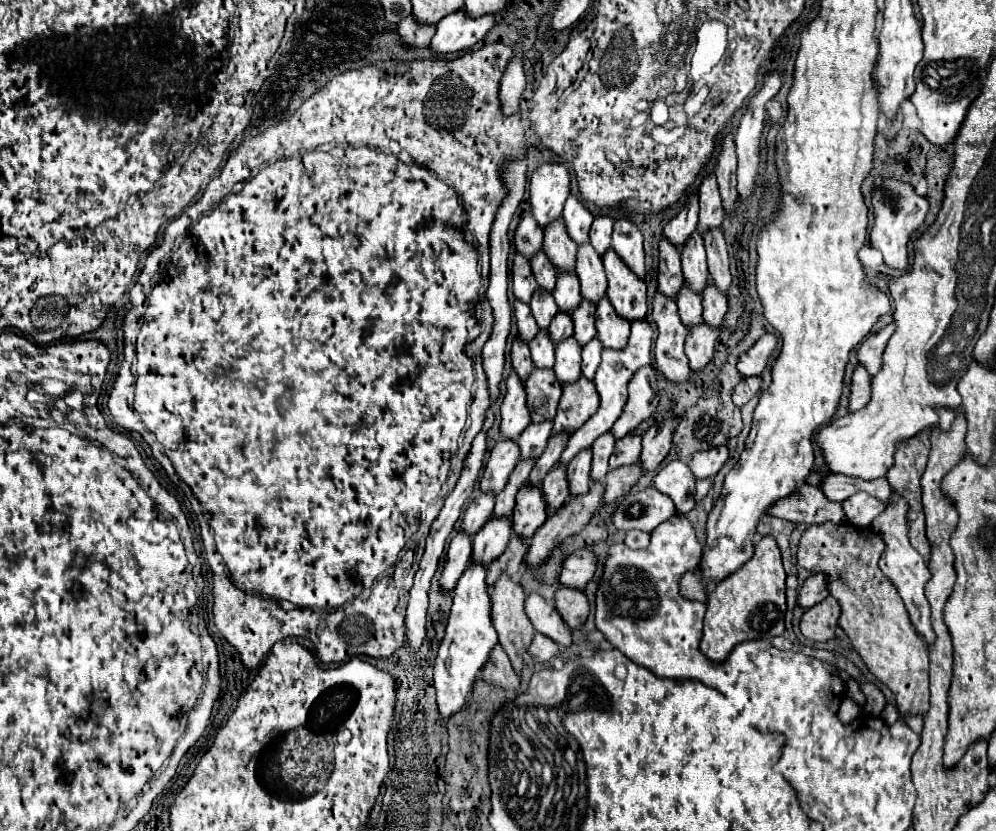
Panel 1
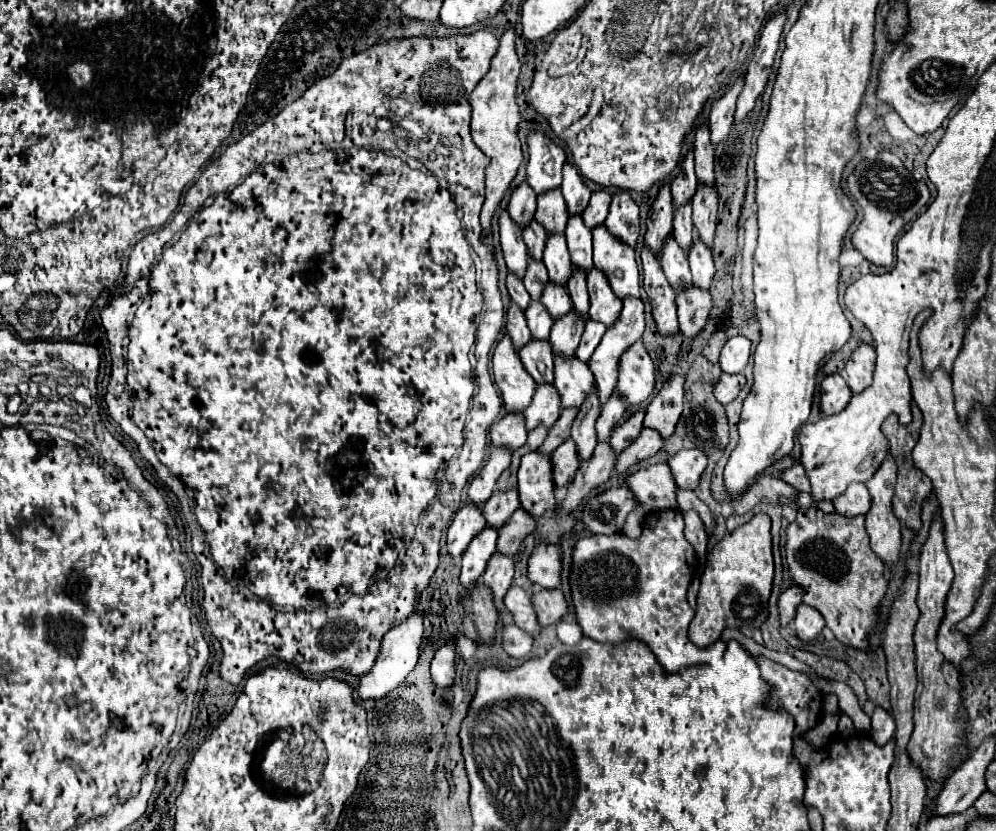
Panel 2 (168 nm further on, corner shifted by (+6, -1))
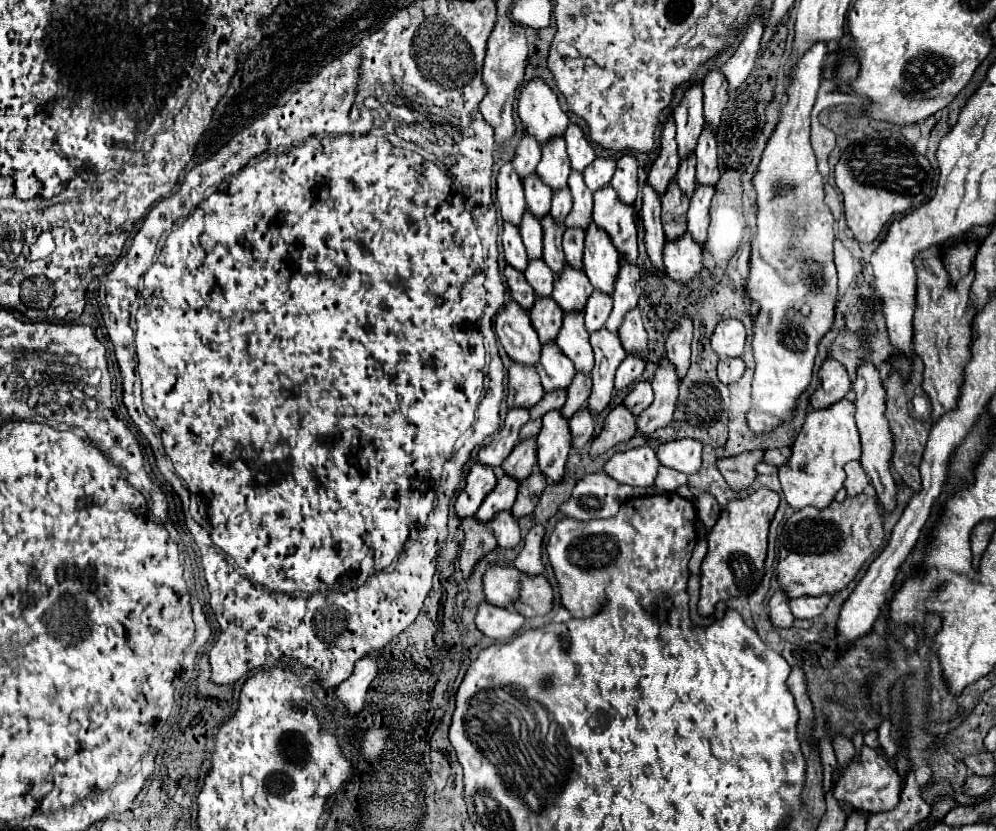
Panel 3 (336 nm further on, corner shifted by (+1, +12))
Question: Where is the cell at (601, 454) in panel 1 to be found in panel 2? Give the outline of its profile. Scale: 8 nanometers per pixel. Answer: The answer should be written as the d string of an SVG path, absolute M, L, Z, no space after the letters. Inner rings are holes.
M614 390L614 394L610 396L610 402L606 402L596 422L596 432L598 432L600 442L606 442L610 438L612 428L622 420L624 412L626 412L626 402L622 402L622 398L618 398L618 392Z

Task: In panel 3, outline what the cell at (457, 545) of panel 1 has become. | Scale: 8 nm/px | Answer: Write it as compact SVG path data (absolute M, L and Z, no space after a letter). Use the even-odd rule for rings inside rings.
M475 463L467 473L465 489L459 493L459 497L455 501L457 517L461 521L467 517L473 517L477 513L479 505L483 503L483 499L491 493L491 489L495 489L495 485L497 485L497 477L495 477L493 469L487 469L485 465Z

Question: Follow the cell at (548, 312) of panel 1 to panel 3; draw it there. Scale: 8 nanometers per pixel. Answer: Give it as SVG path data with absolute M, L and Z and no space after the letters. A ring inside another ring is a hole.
M527 213L523 217L523 225L521 225L519 233L525 243L527 257L543 259L543 227L539 221L535 221L535 217L531 217L531 213Z

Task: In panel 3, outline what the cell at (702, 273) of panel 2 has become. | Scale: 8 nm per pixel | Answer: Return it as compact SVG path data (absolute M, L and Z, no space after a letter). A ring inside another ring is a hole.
M697 185L695 197L691 199L691 207L687 213L687 229L697 245L703 245L707 241L707 227L711 221L709 207L711 207L713 193L715 193L715 189Z

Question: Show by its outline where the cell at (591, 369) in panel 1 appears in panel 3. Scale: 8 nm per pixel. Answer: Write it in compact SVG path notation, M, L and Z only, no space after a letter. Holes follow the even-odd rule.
M593 291L593 295L587 301L587 309L585 309L585 327L589 333L595 333L605 325L611 313L611 305L613 301L609 295Z

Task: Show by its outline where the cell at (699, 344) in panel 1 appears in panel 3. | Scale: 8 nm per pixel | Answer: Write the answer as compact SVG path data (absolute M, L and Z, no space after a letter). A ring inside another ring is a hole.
M689 233L687 237L683 237L683 241L667 241L665 265L667 265L667 275L673 281L689 285L703 271L703 249L699 249L699 245L691 241Z

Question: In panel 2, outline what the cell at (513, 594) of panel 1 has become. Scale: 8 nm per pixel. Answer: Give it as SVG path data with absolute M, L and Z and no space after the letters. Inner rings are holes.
M494 552L490 556L490 562L482 574L484 584L494 592L494 604L496 608L500 608L502 616L508 616L508 610L502 604L504 594L508 592L508 588L512 586L512 576L514 576L514 560L512 556L504 556Z

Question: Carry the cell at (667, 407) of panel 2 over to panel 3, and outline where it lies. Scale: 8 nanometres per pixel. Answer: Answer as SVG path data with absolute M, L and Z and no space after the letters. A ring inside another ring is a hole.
M683 319L681 325L671 331L667 339L667 359L675 367L675 373L679 381L687 375L689 369L689 357L691 357L691 339L693 339L693 325L689 319Z

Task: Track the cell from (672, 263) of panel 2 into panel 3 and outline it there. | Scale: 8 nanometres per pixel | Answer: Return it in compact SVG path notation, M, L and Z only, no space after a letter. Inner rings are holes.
M675 183L669 185L669 191L661 197L661 205L663 205L663 229L665 229L665 237L667 241L675 241L679 237L683 237L687 233L687 209L689 209L689 201L687 197L683 197L683 193L679 191L679 187Z

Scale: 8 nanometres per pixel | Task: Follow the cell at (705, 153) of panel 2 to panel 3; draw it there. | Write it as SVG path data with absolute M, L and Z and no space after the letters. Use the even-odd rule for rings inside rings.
M719 69L711 71L705 81L703 81L703 117L705 117L705 127L713 133L719 129L721 121L721 111L725 109L727 103L727 81L723 81L723 73Z

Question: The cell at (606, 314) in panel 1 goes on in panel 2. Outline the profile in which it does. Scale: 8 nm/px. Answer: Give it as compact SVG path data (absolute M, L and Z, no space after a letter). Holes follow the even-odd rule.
M596 266L590 268L588 278L588 294L590 294L590 318L600 320L606 326L612 326L622 310L622 300L614 296L610 290L610 284L606 282L606 276Z

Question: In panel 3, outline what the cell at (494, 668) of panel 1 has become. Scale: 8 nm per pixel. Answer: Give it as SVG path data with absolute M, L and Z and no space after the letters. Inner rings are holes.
M471 517L471 521L463 521L461 527L465 531L465 543L463 543L463 549L459 553L459 563L461 563L463 577L469 579L475 565L485 555L495 551L497 545L495 545L495 537L493 537L489 525L479 525L475 521L475 517Z

